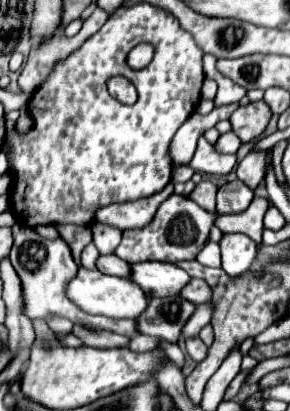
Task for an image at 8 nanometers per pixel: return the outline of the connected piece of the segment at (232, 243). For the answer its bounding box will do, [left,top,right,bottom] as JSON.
[220,234,256,278]

